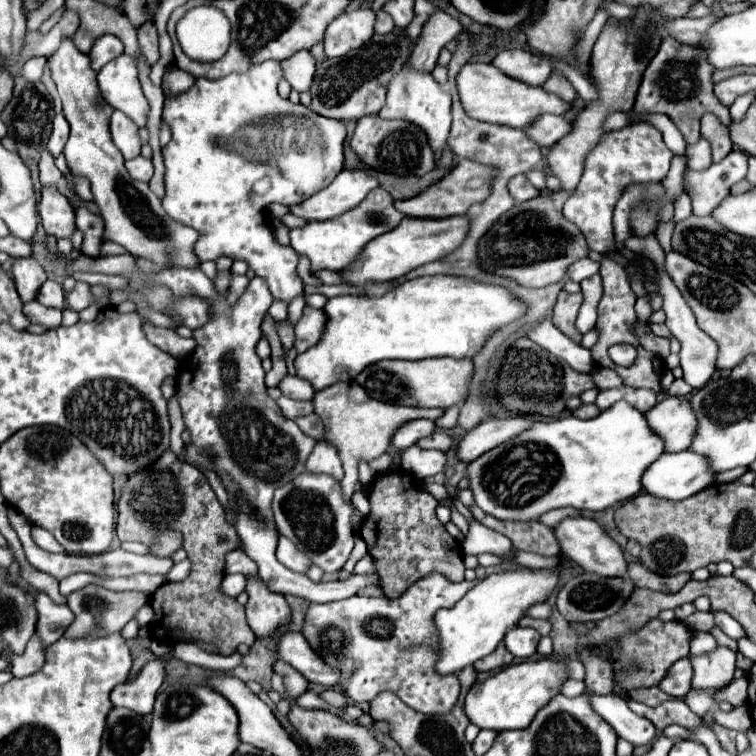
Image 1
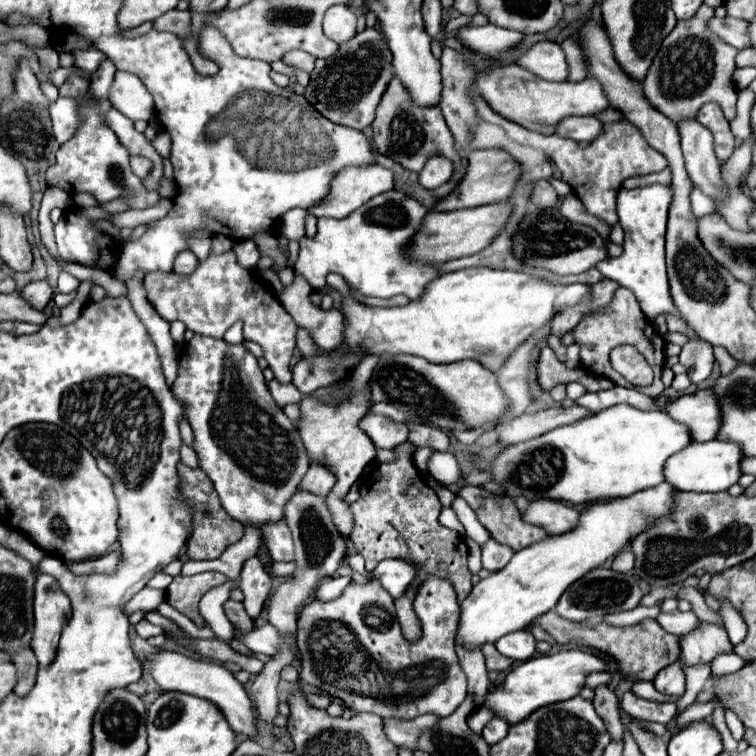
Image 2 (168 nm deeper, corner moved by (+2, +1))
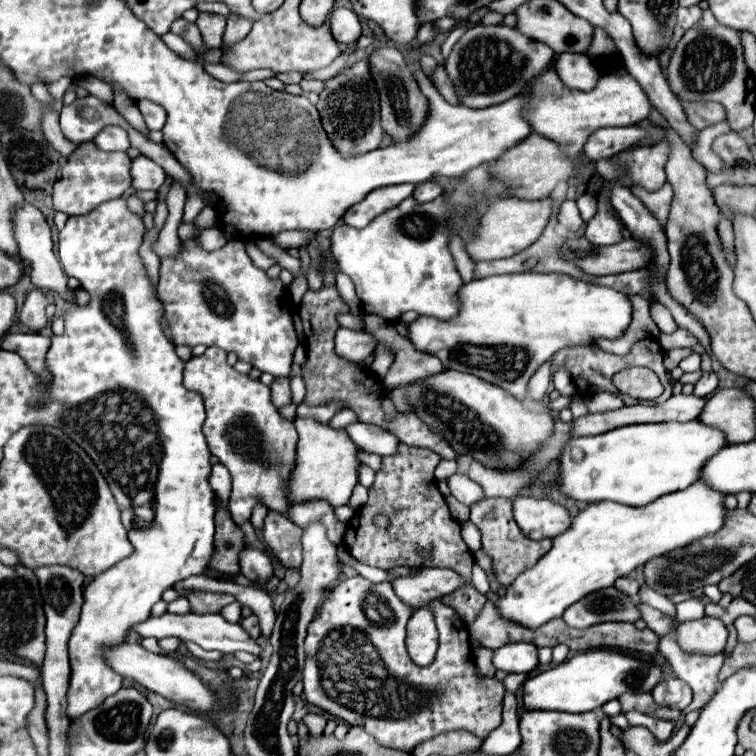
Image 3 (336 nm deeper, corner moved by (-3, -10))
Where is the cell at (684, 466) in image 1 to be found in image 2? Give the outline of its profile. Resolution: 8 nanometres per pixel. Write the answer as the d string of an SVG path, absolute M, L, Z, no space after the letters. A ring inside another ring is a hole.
M708 441L708 443L690 443L680 453L674 453L664 465L664 481L676 487L678 491L726 491L740 477L740 461L742 453L736 443Z

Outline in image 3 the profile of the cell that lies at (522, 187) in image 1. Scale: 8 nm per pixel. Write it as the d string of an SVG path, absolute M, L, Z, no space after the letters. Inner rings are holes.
M565 200L559 208L559 214L557 214L557 220L567 226L571 232L579 232L581 226L583 226L583 218L577 210L577 204L573 200Z

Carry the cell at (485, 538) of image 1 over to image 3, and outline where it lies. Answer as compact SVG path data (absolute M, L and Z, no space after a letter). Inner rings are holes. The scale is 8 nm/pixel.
M447 496L445 500L447 500L447 506L449 506L449 510L451 510L451 516L453 516L457 522L465 522L467 516L469 516L469 508L467 508L465 504L457 502L453 496Z

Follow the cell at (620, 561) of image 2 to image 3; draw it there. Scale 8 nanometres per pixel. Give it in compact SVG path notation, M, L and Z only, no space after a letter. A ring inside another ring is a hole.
M621 578L621 580L617 580L615 582L615 588L617 590L621 590L621 592L625 592L627 596L635 596L637 592L639 592L639 582L637 580L633 580L633 578Z

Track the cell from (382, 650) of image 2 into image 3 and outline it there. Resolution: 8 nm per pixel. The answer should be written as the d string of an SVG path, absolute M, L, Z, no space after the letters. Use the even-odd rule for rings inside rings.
M363 576L347 578L327 594L317 614L323 616L315 616L311 620L305 640L305 652L307 652L305 678L303 678L305 700L345 720L349 726L363 726L381 746L411 752L421 742L453 730L467 730L477 738L485 740L503 722L501 718L503 694L505 694L503 682L479 674L479 670L473 664L473 650L469 642L467 624L459 618L459 614L451 606L445 606L441 600L435 600L439 650L433 664L429 666L417 666L409 658L405 648L405 626L409 616L413 614L413 608L401 602L393 592L393 586L389 586L387 582L371 584Z

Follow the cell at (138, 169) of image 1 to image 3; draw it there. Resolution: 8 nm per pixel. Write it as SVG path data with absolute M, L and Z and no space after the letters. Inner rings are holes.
M137 156L131 162L131 178L135 190L159 190L165 182L165 170L149 160L147 156Z

